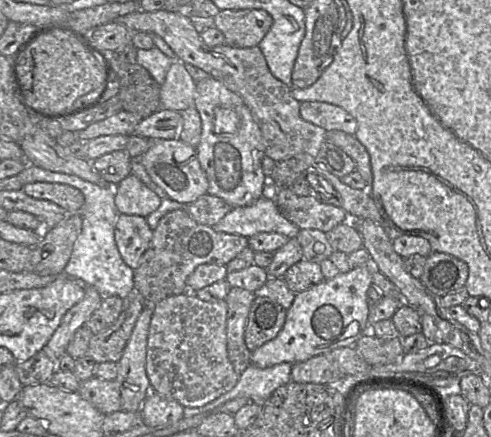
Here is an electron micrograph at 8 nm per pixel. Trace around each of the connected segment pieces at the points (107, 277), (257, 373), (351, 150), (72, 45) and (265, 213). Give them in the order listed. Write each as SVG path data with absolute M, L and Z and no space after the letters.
M27 164L17 175L23 184L30 182L51 182L67 184L82 192L85 203L79 213L82 216L82 231L77 238L71 257L66 264L63 274L80 281L85 286L91 286L102 298L116 296L122 300L127 299L134 290L134 269L125 264L116 246L114 230L120 216L115 205L116 185L97 185L87 182L77 176L53 172L34 164Z
M280 363L268 368L258 368L250 364L241 374L237 384L214 401L196 408L184 407L184 417L200 414L209 415L227 401L247 398L250 403L262 405L279 387L291 381L291 363Z
M326 131L327 143L333 144L343 150L356 164L356 170L367 182L365 188L361 189L371 194L372 172L370 165L370 156L365 147L358 141L354 135L342 131Z
M52 33L41 35L29 43L18 58L17 75L25 104L42 112L62 112L77 108L101 96L107 85L108 67L102 53L86 48L69 35L57 37Z
M266 197L259 198L249 206L232 209L212 228L216 232L245 238L264 232L295 238L300 230L280 213L273 199Z

